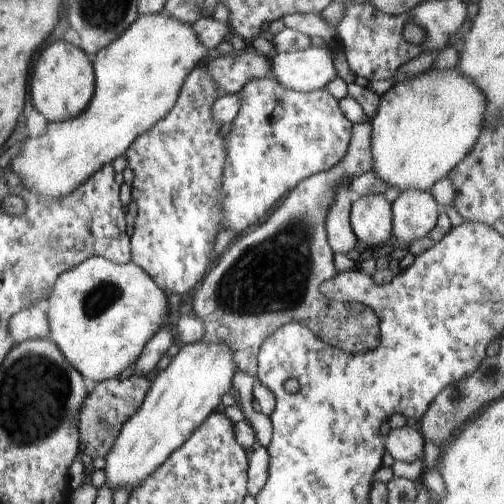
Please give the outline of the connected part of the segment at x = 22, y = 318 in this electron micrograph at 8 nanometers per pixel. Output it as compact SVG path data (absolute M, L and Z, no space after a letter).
M27 305L18 314L13 314L8 323L8 330L15 344L28 339L48 339L51 336L47 312L36 305Z

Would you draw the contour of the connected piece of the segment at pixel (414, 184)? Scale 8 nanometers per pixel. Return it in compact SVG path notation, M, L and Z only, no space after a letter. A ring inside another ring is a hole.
M433 65L426 72L410 78L410 81L398 82L380 97L376 114L370 119L373 170L381 182L386 182L388 186L398 188L399 191L408 188L430 191L435 182L449 174L454 166L472 152L484 128L486 96L458 69L442 70Z

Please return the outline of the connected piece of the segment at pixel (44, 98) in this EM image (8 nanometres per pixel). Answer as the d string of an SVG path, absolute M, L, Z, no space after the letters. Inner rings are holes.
M56 40L48 44L38 60L32 78L33 108L50 122L66 122L80 116L88 108L95 89L95 74L91 56L74 44Z

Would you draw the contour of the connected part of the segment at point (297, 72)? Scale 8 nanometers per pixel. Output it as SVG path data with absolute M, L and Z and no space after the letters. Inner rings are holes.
M315 45L298 52L273 53L271 74L278 84L295 91L324 89L337 76L333 53L331 46Z

